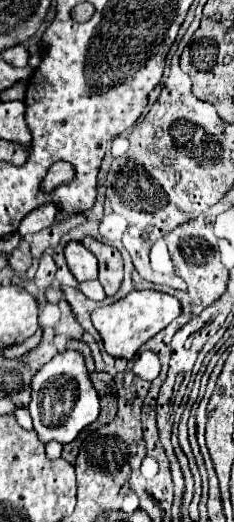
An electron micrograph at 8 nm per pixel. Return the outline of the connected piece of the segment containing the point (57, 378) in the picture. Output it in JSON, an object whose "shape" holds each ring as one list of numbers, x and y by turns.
{"shape":[[63,350,43,364,31,380,31,404,27,408,31,412,35,432,45,444,49,440,69,444,85,426,93,424,99,416,99,398,89,380,83,354,77,350]]}

